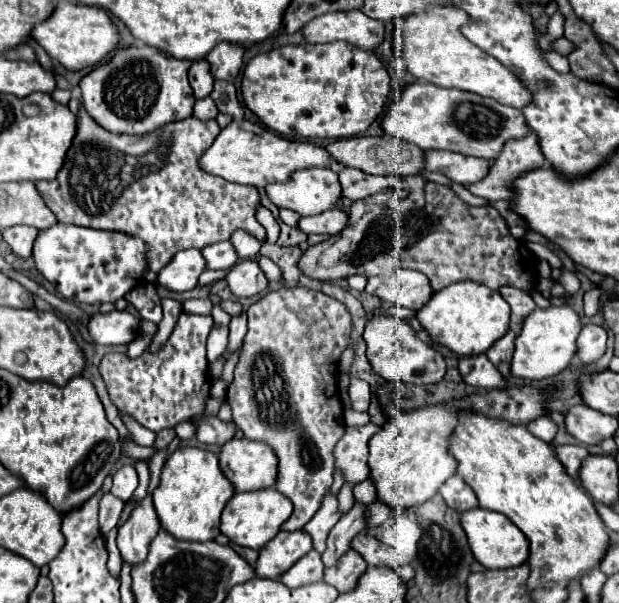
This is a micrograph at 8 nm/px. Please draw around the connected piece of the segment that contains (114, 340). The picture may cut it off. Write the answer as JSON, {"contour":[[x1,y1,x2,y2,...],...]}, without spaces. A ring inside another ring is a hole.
{"contour":[[120,310,106,312,106,314,96,312,90,316,88,332,96,344,118,346,118,344,132,342,136,338,138,326,140,320,128,312,120,312]]}

